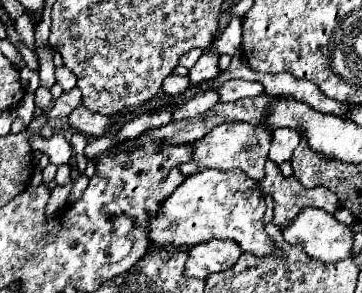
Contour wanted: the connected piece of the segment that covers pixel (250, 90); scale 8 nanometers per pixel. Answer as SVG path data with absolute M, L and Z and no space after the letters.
M229 80L221 90L217 90L221 102L235 102L241 98L255 98L265 92L261 82L247 82L247 80Z

